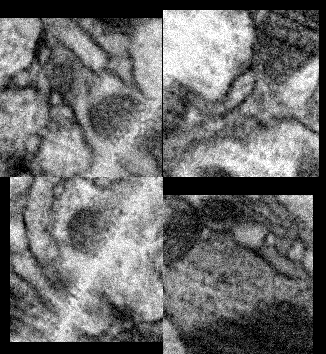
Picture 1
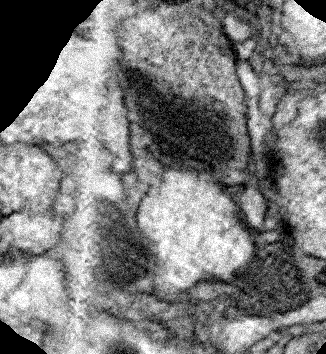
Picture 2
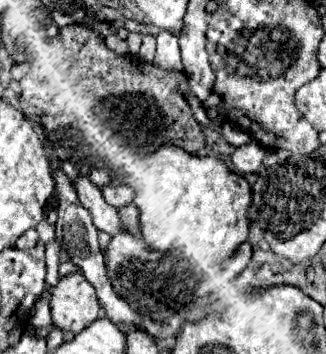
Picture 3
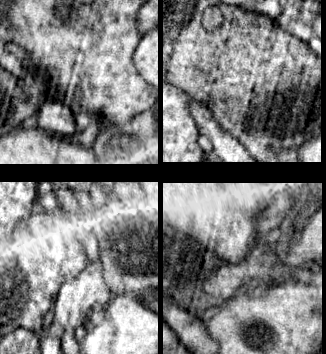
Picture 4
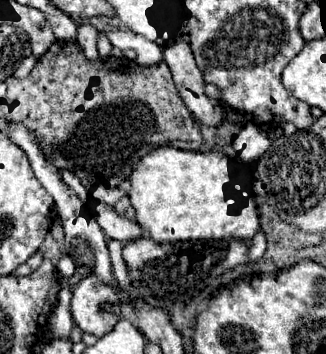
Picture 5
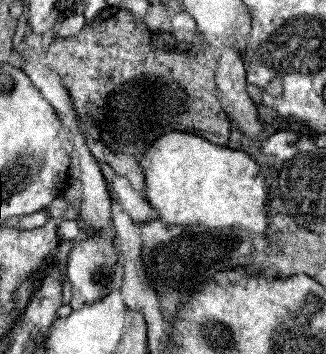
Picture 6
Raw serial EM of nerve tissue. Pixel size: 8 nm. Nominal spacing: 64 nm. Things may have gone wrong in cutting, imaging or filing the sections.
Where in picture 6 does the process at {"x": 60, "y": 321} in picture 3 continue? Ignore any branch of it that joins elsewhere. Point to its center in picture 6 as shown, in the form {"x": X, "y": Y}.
{"x": 90, "y": 264}

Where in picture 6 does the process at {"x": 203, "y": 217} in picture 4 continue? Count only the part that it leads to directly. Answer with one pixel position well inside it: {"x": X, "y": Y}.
{"x": 189, "y": 181}

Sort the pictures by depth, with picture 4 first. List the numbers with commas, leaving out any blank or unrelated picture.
4, 2, 1, 3, 5, 6

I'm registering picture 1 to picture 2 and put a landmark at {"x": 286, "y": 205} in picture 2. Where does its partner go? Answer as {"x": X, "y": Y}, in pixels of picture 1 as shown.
{"x": 102, "y": 297}

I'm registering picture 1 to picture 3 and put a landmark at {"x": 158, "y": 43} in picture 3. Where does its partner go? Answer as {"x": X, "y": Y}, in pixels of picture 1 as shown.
{"x": 307, "y": 249}

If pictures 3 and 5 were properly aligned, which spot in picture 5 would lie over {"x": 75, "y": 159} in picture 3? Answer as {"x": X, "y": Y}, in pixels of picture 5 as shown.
{"x": 68, "y": 172}

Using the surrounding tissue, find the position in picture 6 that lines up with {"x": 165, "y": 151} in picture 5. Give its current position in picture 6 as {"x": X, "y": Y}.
{"x": 192, "y": 139}

